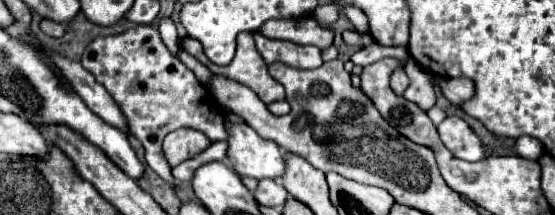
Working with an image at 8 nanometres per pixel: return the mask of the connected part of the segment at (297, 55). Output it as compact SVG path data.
M254 34L256 48L262 54L266 64L282 62L292 68L318 68L322 64L320 58L320 48L318 46L300 46L288 40L270 40L262 34Z

